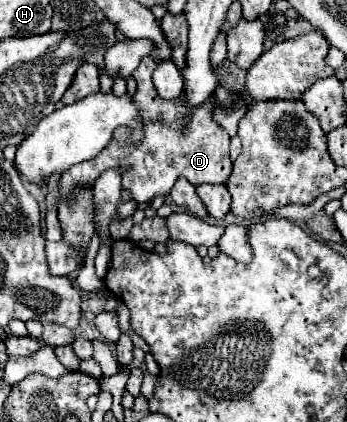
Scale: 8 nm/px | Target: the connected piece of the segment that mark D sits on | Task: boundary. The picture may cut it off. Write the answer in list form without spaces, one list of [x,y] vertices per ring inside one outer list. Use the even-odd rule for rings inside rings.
[[[143,57],[141,65],[133,73],[133,79],[137,81],[133,103],[143,123],[143,139],[139,143],[131,143],[129,133],[117,129],[113,141],[95,159],[91,159],[89,163],[79,163],[77,167],[71,167],[69,171],[65,171],[65,175],[61,175],[57,205],[71,199],[75,193],[89,189],[95,179],[107,169],[121,171],[123,189],[129,191],[139,205],[147,203],[155,195],[169,195],[179,177],[185,177],[193,185],[227,183],[233,165],[229,159],[229,135],[225,135],[225,131],[221,131],[221,127],[213,123],[209,115],[209,103],[205,103],[205,107],[201,107],[201,111],[193,115],[193,121],[189,121],[189,139],[181,139],[181,99],[165,101],[157,95],[151,81],[155,67],[157,63],[151,57]],[[127,167],[131,167],[131,171],[127,171]]]

